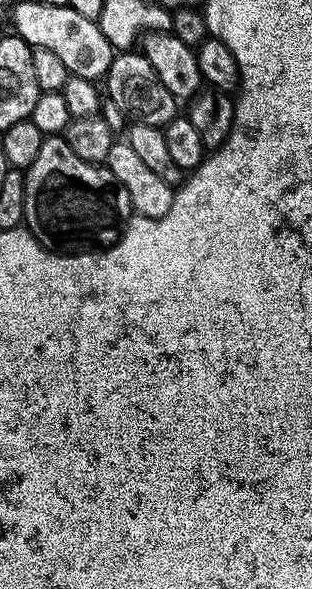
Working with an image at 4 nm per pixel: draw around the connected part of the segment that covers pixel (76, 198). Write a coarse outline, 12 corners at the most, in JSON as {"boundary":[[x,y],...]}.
{"boundary":[[63,135],[24,172],[24,224],[49,252],[109,248],[132,219],[107,166]]}

